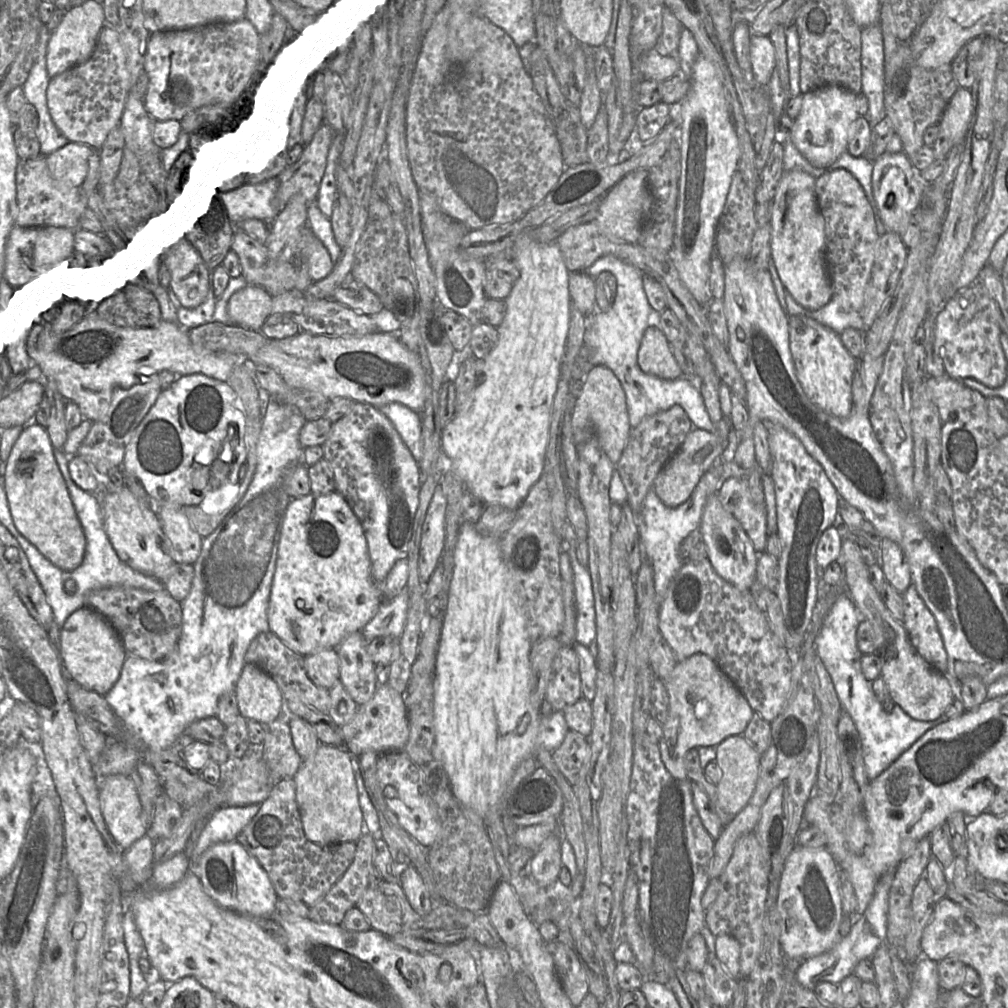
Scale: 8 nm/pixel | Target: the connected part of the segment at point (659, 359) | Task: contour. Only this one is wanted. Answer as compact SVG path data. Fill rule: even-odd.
M650 324L643 334L638 364L643 372L663 379L674 380L683 376L670 343L657 324Z

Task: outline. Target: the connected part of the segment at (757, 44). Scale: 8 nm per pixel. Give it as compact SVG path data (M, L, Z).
M752 33L750 60L754 80L762 86L768 85L776 65L775 48L769 37Z

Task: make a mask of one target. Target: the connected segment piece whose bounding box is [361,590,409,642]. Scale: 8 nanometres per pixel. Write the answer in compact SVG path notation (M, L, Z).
M407 590L384 601L374 618L361 629L363 637L368 642L377 637L400 638L407 620L408 603Z

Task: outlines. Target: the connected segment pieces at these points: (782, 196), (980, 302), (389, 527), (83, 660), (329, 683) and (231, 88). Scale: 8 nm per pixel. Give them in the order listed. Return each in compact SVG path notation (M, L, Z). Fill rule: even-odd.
M783 170L782 178L772 201L771 258L782 284L804 308L815 311L825 306L833 296L831 282L825 264L825 220L820 213L815 194L816 179L800 170Z
M977 280L968 288L959 290L938 313L935 324L934 351L944 365L946 374L957 380L973 378L989 388L1002 386L1007 378L1007 360L1001 346L1002 330L998 322L998 312L986 287Z
M354 402L349 412L332 424L322 448L323 458L329 463L334 474L335 491L348 502L362 525L371 561L371 576L375 582L381 583L394 564L407 557L409 551L419 504L421 486L419 462L391 421L379 409L363 402Z
M85 605L75 610L62 626L59 655L63 668L74 680L85 689L105 696L118 681L127 653L108 619Z
M336 648L318 651L304 657L309 679L318 687L330 690L340 681L340 661Z
M246 17L235 22L214 22L180 31L150 33L144 71L149 80L144 103L154 122L181 122L189 114L230 116L246 101L260 78L267 77L260 35Z

